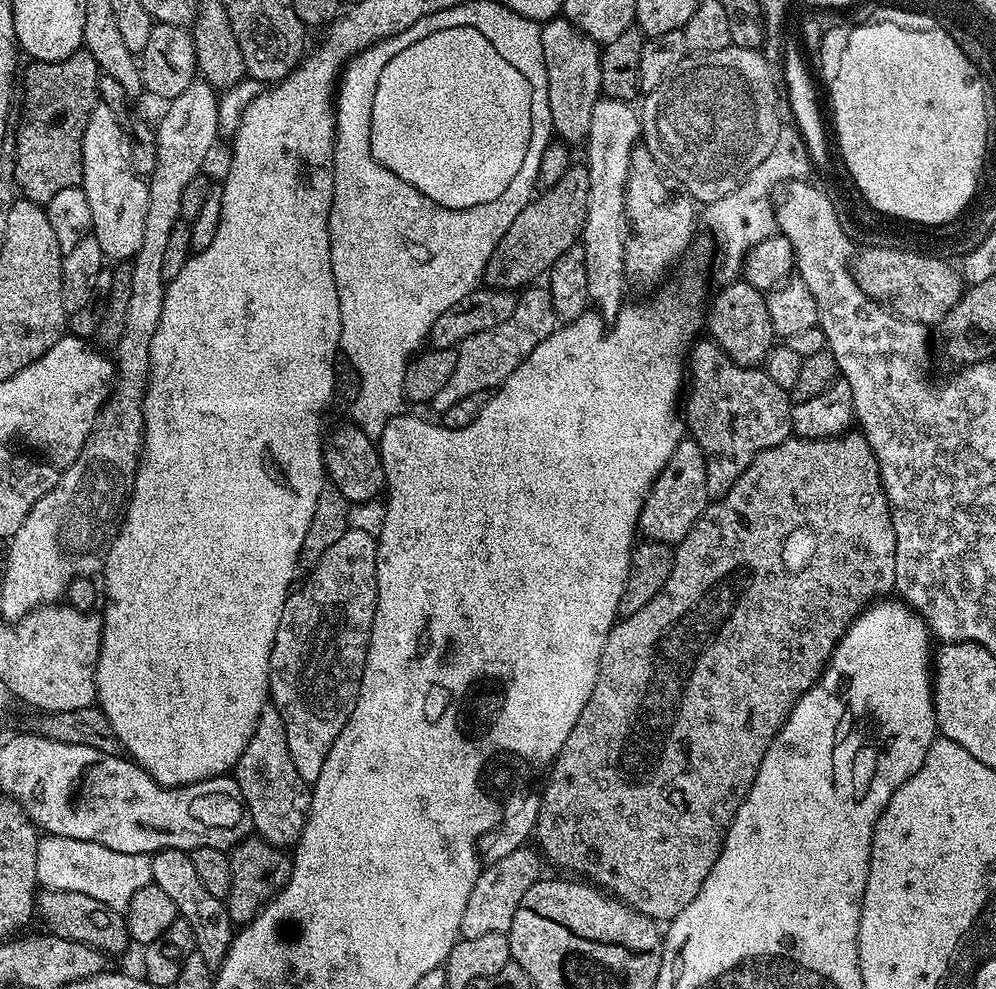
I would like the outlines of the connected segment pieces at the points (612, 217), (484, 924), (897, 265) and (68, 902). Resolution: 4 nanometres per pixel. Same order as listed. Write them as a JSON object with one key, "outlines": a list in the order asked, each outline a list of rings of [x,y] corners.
{"outlines":[[[[601,98],[594,106],[594,115],[590,117],[590,134],[586,141],[589,200],[582,233],[582,247],[586,254],[588,298],[595,307],[597,304],[608,318],[617,316],[626,300],[626,275],[623,266],[626,237],[624,191],[631,150],[637,147],[642,136],[640,112],[632,107],[633,105],[626,100]]],[[[525,846],[518,850],[510,850],[506,858],[491,861],[481,871],[474,882],[474,890],[466,898],[466,911],[462,914],[460,934],[463,938],[478,938],[485,934],[507,934],[510,922],[514,922],[514,910],[518,910],[518,902],[534,882],[541,879],[540,860],[542,856],[535,847]]],[[[865,247],[860,253],[854,260],[854,275],[860,289],[903,320],[925,326],[939,325],[965,291],[961,273],[946,261],[919,259],[900,249]]],[[[45,888],[38,896],[38,916],[44,919],[44,924],[53,936],[61,936],[74,942],[88,944],[92,948],[99,948],[105,954],[111,952],[124,952],[130,948],[130,937],[128,934],[128,922],[118,909],[111,909],[105,902],[98,902],[90,898],[88,894],[75,893],[73,890],[60,890]]]]}

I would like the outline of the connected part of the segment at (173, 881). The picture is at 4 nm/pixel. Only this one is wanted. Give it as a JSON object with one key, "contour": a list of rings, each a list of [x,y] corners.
{"contour":[[[164,848],[160,852],[151,853],[150,857],[153,866],[151,883],[162,886],[162,890],[166,890],[166,895],[170,898],[170,902],[174,902],[177,913],[188,920],[190,930],[194,930],[196,951],[202,954],[202,958],[206,958],[206,962],[214,970],[218,970],[230,950],[234,935],[234,925],[228,913],[227,903],[214,898],[214,894],[210,894],[206,886],[202,886],[202,878],[198,878],[189,853],[177,848]]]}

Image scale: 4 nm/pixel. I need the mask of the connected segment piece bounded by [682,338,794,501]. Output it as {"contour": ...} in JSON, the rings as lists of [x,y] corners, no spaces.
{"contour":[[[700,338],[693,343],[690,387],[682,408],[682,419],[691,439],[706,458],[709,501],[721,500],[730,486],[742,478],[746,466],[754,462],[759,452],[770,450],[770,446],[778,446],[793,435],[793,403],[789,389],[777,386],[763,367],[743,368],[735,364],[711,338]]]}

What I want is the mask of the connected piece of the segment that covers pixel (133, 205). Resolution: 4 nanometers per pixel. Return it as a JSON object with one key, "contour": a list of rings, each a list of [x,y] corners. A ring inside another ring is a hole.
{"contour":[[[97,103],[90,114],[90,122],[86,122],[86,134],[82,138],[82,166],[84,167],[84,183],[86,202],[90,202],[92,215],[91,235],[96,237],[98,246],[102,246],[105,257],[112,262],[128,262],[142,246],[142,233],[146,231],[146,210],[148,209],[148,186],[140,175],[132,169],[128,161],[132,157],[133,143],[121,121],[107,106]]]}

